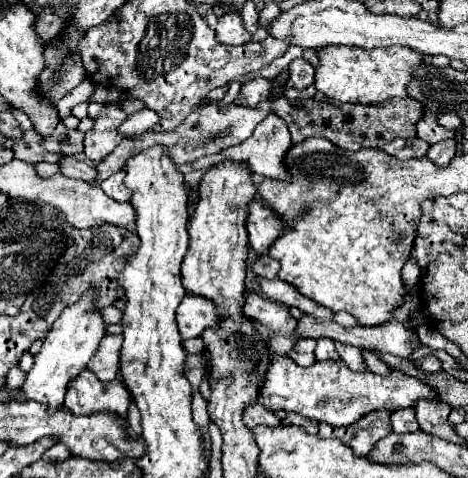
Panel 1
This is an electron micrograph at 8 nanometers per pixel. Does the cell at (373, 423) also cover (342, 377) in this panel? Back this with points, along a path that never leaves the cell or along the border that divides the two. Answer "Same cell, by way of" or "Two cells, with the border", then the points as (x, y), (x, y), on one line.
Two cells, with the border (320, 424), (344, 427), (347, 425), (354, 425), (361, 417), (367, 416), (367, 413), (376, 412), (379, 409), (388, 409), (388, 412), (392, 412)

